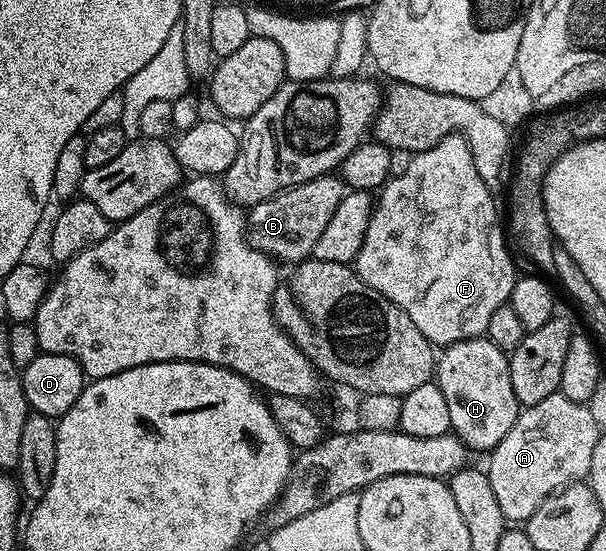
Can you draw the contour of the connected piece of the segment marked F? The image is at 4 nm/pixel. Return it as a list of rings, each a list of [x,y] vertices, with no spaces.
[[[460,134],[443,138],[435,146],[431,146],[431,150],[416,153],[410,160],[413,161],[402,172],[400,169],[396,175],[386,180],[385,185],[376,193],[373,212],[369,215],[369,225],[363,234],[363,246],[359,246],[355,261],[357,276],[363,278],[363,282],[367,282],[367,286],[379,290],[379,294],[383,294],[383,298],[387,298],[392,304],[399,306],[399,310],[403,310],[407,314],[407,318],[411,318],[411,322],[415,322],[415,326],[419,326],[421,333],[434,346],[448,346],[463,342],[465,339],[484,337],[488,330],[491,314],[495,313],[499,307],[509,303],[509,295],[519,275],[519,269],[513,265],[514,253],[507,243],[507,232],[503,227],[502,217],[501,220],[497,217],[497,204],[493,201],[492,194],[489,193],[492,192],[490,185],[485,184],[483,178],[479,178],[479,170],[475,166],[475,158],[471,154],[469,143]]]

